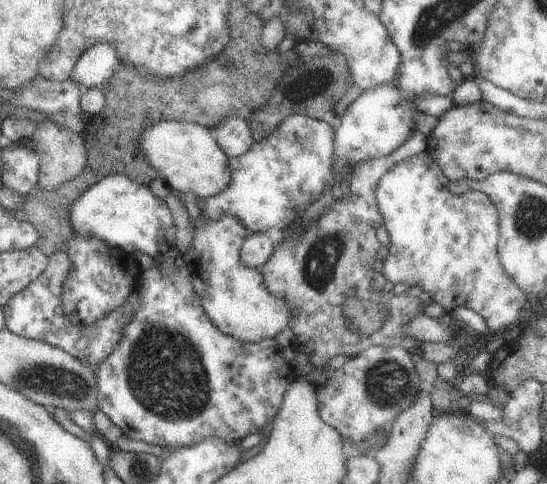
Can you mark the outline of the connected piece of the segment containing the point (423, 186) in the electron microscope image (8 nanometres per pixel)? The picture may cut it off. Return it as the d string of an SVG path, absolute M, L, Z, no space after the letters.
M425 152L398 161L384 175L380 175L377 188L374 189L374 201L376 211L380 212L381 232L387 237L387 255L377 262L376 269L390 283L402 283L416 292L429 293L429 301L441 306L445 313L458 305L472 309L484 319L486 330L497 336L518 324L520 309L528 295L512 283L498 263L498 217L491 201L486 195L471 189L452 195L447 190L447 181L440 167Z

